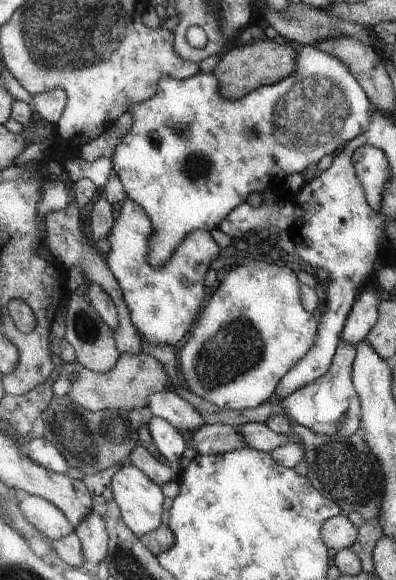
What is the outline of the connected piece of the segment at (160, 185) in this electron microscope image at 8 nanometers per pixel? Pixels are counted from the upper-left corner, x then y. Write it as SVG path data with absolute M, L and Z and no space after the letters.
M311 45L303 46L302 50L297 54L295 60L295 72L287 78L279 81L277 84L260 86L252 90L247 96L238 98L237 100L227 100L221 96L219 92L219 78L213 74L198 72L189 78L183 80L175 80L167 74L163 74L163 78L159 80L158 92L150 100L141 104L131 104L131 108L127 111L131 113L133 124L130 130L127 130L121 138L119 144L115 148L112 155L112 168L115 169L117 176L121 179L121 184L127 193L127 199L132 200L135 204L143 207L147 211L147 216L151 219L151 224L154 226L154 234L151 234L147 246L149 246L149 254L147 254L147 262L153 268L161 268L165 266L165 262L175 254L173 249L183 238L193 230L211 231L213 228L218 228L219 223L233 208L243 204L249 196L249 192L263 192L269 187L274 187L287 178L288 175L297 172L303 173L309 164L317 164L325 154L333 155L342 149L347 142L357 138L359 134L363 134L367 130L367 124L371 122L371 113L374 110L374 105L370 101L366 90L363 90L361 83L355 78L354 73L350 70L346 63L341 62L339 58L319 50L318 47Z

